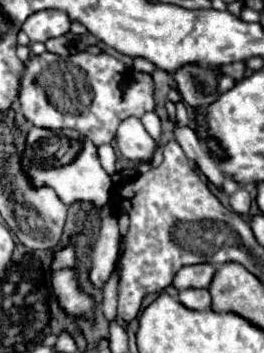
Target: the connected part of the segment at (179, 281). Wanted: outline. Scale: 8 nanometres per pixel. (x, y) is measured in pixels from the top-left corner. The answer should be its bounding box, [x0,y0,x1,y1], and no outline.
[173,264,215,290]

